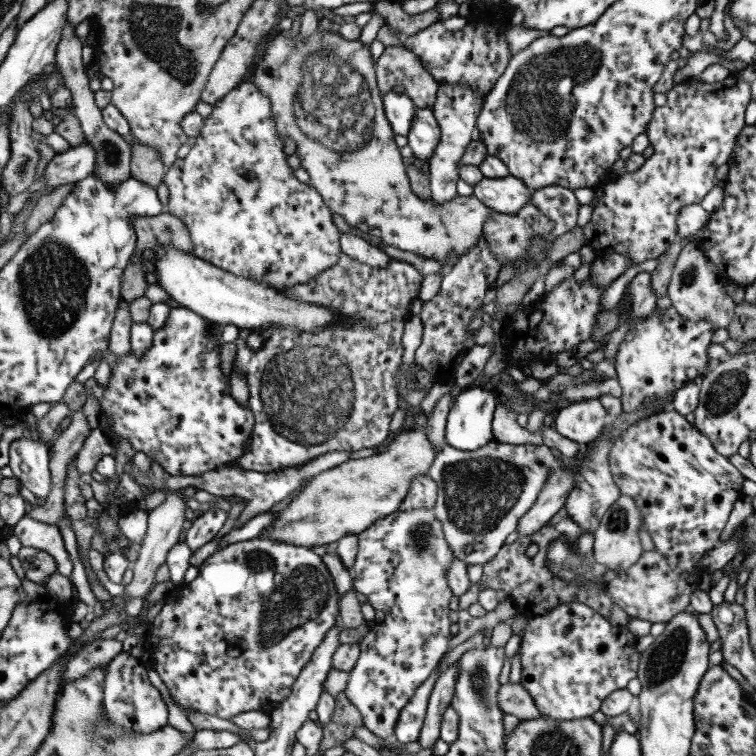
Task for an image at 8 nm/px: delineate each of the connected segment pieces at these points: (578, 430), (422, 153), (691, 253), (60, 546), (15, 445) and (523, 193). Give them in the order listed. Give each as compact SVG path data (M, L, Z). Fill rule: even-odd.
M592 398L560 406L549 421L562 436L585 445L598 438L607 420L600 399Z
M416 109L407 134L408 146L412 149L412 161L422 168L428 168L434 148L440 140L440 125L432 109Z
M688 243L682 247L673 267L667 296L672 301L672 307L682 315L682 318L692 321L706 319L716 328L726 328L734 320L737 305L733 302L727 285L695 243Z
M24 515L13 527L13 533L26 548L42 549L56 559L58 573L70 578L74 568L64 544L64 537L60 527L55 524L46 524Z
M30 436L19 437L9 446L9 463L7 464L24 487L38 498L46 498L52 490L52 473L50 473L49 448Z
M512 175L504 178L486 178L473 186L473 195L498 213L518 212L532 196L532 189L522 179Z

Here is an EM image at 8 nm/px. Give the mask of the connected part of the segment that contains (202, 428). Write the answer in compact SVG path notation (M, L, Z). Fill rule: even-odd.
M174 308L166 324L158 330L154 330L154 340L152 340L152 346L150 350L144 354L142 359L138 359L136 354L130 350L128 354L120 356L118 364L111 370L111 378L108 380L108 386L100 386L98 381L94 378L90 378L83 383L87 394L92 393L100 402L100 409L102 412L102 429L108 434L112 446L118 445L118 441L122 439L130 440L130 445L134 447L134 452L145 452L152 461L157 461L164 471L174 476L196 476L196 474L204 474L210 470L216 470L216 468L222 467L230 462L235 462L240 458L240 455L244 454L244 441L251 437L252 427L254 427L254 414L250 408L244 408L242 404L236 402L236 398L231 394L231 388L228 386L226 380L222 376L220 370L220 352L222 344L214 342L212 340L212 323L206 321L202 316L196 312L190 311L188 308Z

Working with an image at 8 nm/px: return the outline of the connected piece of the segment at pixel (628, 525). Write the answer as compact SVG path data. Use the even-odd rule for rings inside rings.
M620 495L618 500L601 518L600 524L594 533L593 556L599 563L604 563L612 574L630 568L640 558L642 542L640 541L640 528L642 517L634 499L628 495Z

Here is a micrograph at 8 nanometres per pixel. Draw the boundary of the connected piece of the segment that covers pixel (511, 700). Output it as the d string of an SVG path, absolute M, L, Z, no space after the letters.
M522 681L501 685L498 688L498 705L506 715L514 715L520 721L535 720L542 716Z

